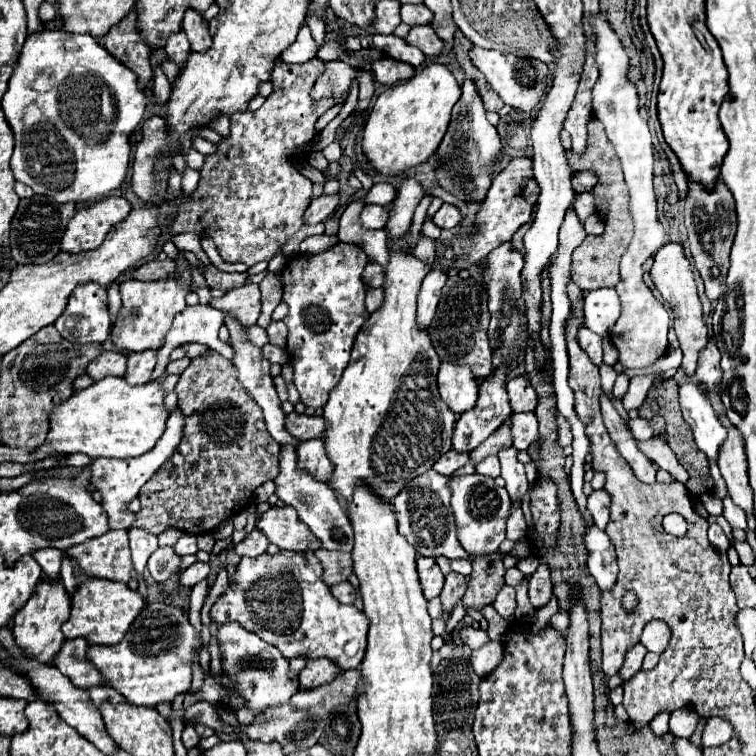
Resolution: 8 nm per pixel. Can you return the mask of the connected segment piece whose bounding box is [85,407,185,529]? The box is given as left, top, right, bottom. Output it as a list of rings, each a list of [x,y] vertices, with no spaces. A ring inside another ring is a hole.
[[[175,407],[175,411],[171,411],[171,415],[167,419],[167,429],[165,429],[163,437],[159,439],[159,443],[151,451],[147,451],[147,455],[141,455],[139,459],[95,459],[85,467],[91,475],[91,485],[95,485],[95,489],[103,497],[101,505],[109,515],[111,529],[129,529],[133,525],[135,513],[129,511],[127,505],[137,497],[139,489],[147,483],[147,479],[151,479],[151,475],[155,475],[155,471],[167,459],[171,459],[175,447],[179,445],[179,439],[183,439],[183,427],[185,427],[183,413],[179,411],[179,407]]]

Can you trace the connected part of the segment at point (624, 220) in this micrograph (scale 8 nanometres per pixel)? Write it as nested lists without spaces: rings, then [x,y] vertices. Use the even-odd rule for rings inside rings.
[[[591,119],[591,123],[587,123],[587,133],[587,151],[583,155],[575,155],[571,149],[565,151],[565,159],[573,173],[591,171],[597,175],[597,185],[591,189],[591,193],[595,195],[597,215],[605,225],[603,235],[587,235],[585,241],[573,253],[573,283],[581,287],[583,293],[601,287],[615,287],[619,283],[619,259],[633,237],[633,221],[629,215],[629,191],[623,181],[619,157],[613,145],[609,145],[603,125],[597,119]]]

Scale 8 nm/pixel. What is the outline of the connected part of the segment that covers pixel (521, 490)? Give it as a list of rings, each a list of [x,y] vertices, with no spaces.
[[[515,447],[503,449],[497,457],[501,461],[501,477],[505,479],[505,489],[509,491],[511,499],[513,501],[523,499],[529,491],[529,483],[527,483],[525,471],[523,471],[523,463],[517,461]]]

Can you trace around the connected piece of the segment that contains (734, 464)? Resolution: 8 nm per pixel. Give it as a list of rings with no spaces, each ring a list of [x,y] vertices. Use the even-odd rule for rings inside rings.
[[[725,413],[721,415],[721,423],[729,429],[727,441],[719,449],[719,469],[721,475],[727,483],[729,497],[737,507],[741,507],[745,513],[753,513],[753,491],[749,487],[749,477],[747,477],[747,461],[745,461],[745,449],[743,449],[743,439],[739,431],[729,423]]]

